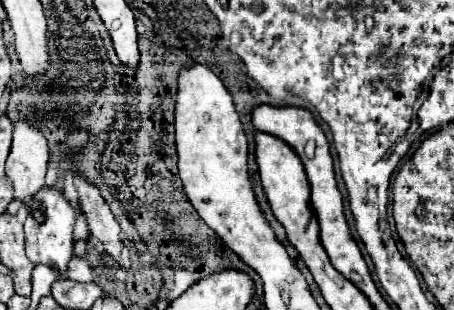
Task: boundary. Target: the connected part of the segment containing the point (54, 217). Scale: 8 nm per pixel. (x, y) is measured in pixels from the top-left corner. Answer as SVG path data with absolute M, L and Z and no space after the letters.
M43 187L31 199L25 201L25 247L31 261L53 265L61 275L67 271L67 263L73 257L73 225L77 219L75 207L59 189Z

